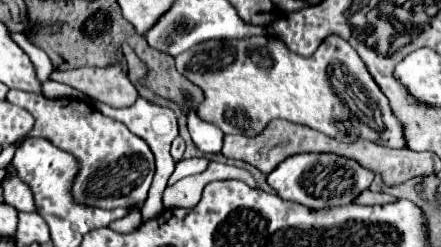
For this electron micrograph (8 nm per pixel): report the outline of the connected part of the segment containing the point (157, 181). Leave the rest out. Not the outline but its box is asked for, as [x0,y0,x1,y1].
[90,97,178,221]

